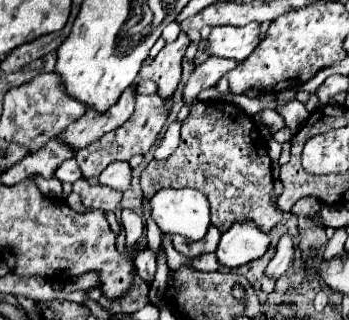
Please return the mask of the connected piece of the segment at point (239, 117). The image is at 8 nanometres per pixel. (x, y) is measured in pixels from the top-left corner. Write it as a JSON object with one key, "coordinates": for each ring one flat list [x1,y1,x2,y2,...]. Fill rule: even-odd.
{"coordinates":[[199,101,193,105,189,117,183,121,181,143,177,151,163,161,151,161,147,169,141,173,143,193,145,197,151,197,157,189,165,189,165,187,173,187,173,189,193,187,209,199,211,223,219,227,221,233,225,233,235,221,241,221,241,219,255,221,257,227,267,233,281,221,281,211,269,203,271,189,273,189,273,173,272,162,267,155,264,142,257,125,239,107,227,101]]}

